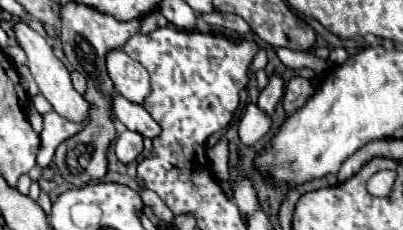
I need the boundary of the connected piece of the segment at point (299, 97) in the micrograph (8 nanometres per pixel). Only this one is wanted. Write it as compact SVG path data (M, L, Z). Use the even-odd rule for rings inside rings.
M294 76L294 78L288 82L286 92L284 92L284 100L282 100L286 114L290 114L290 112L302 108L302 106L308 102L308 98L314 94L314 90L316 90L316 88L312 88L312 82L310 82L310 80L306 80L306 78L302 78L302 76Z

